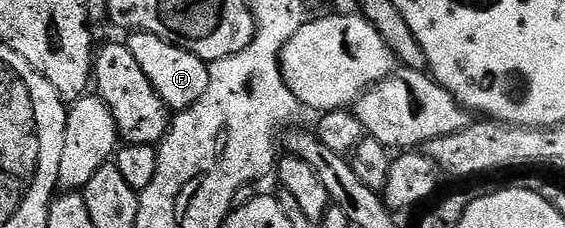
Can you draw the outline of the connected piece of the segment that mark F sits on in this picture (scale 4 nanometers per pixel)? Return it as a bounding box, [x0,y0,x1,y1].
[125,30,211,112]

